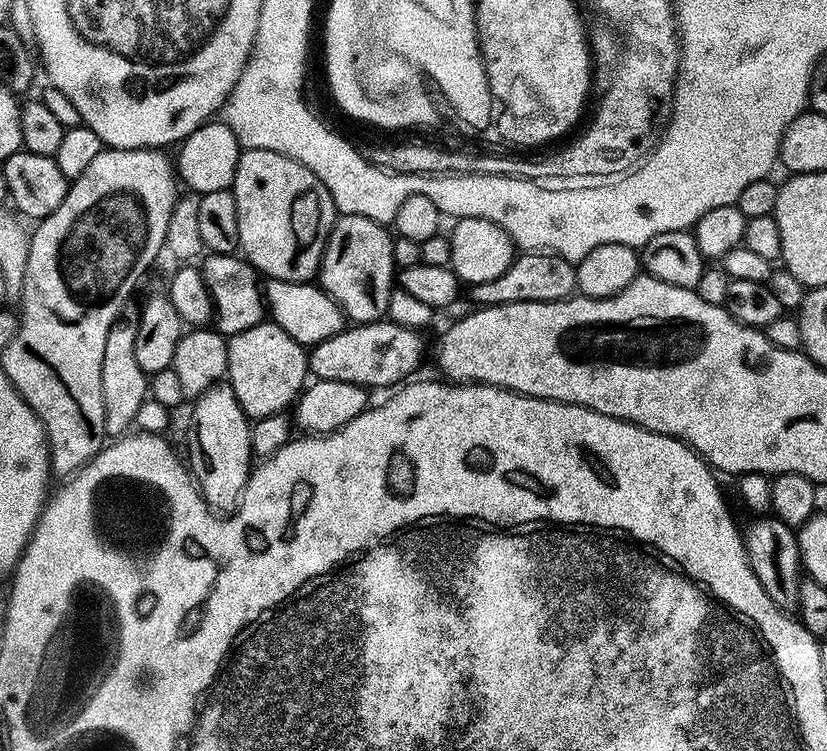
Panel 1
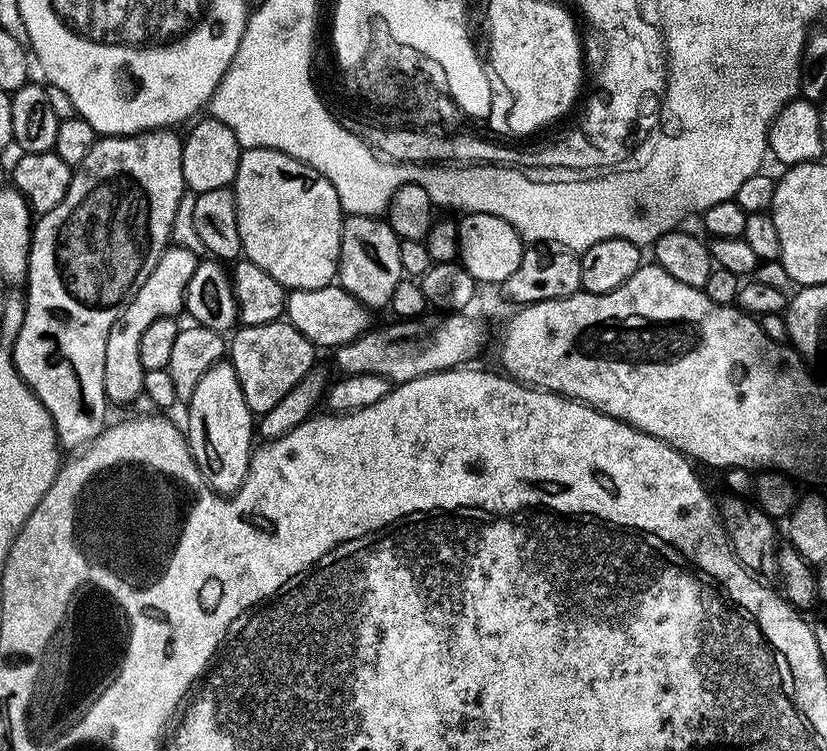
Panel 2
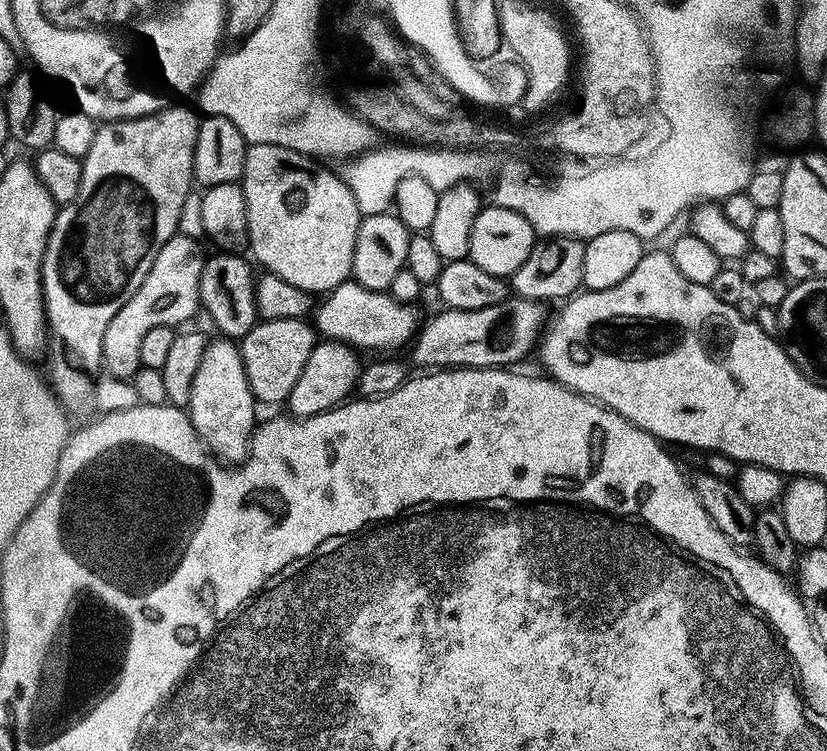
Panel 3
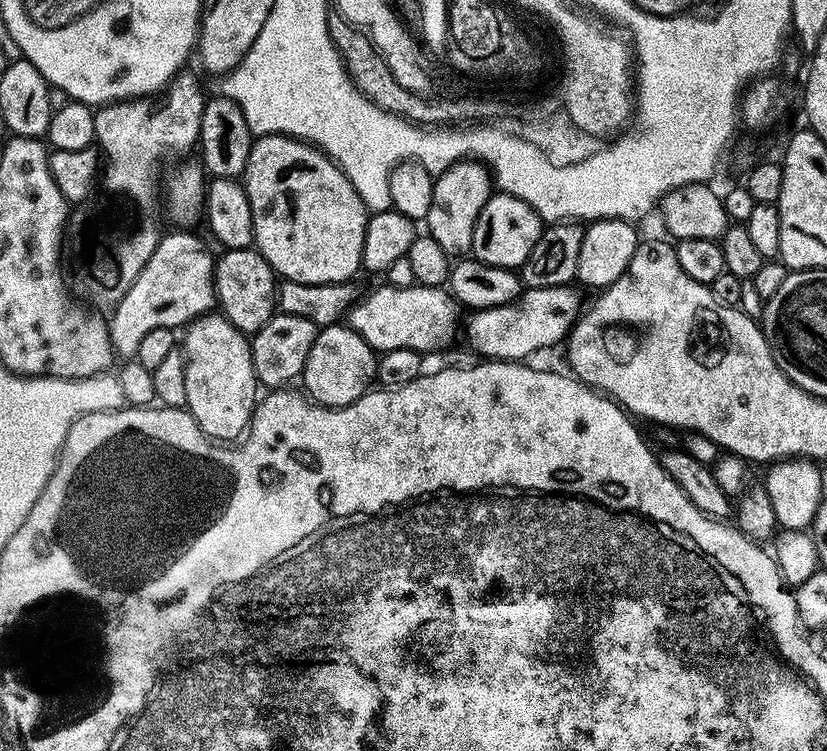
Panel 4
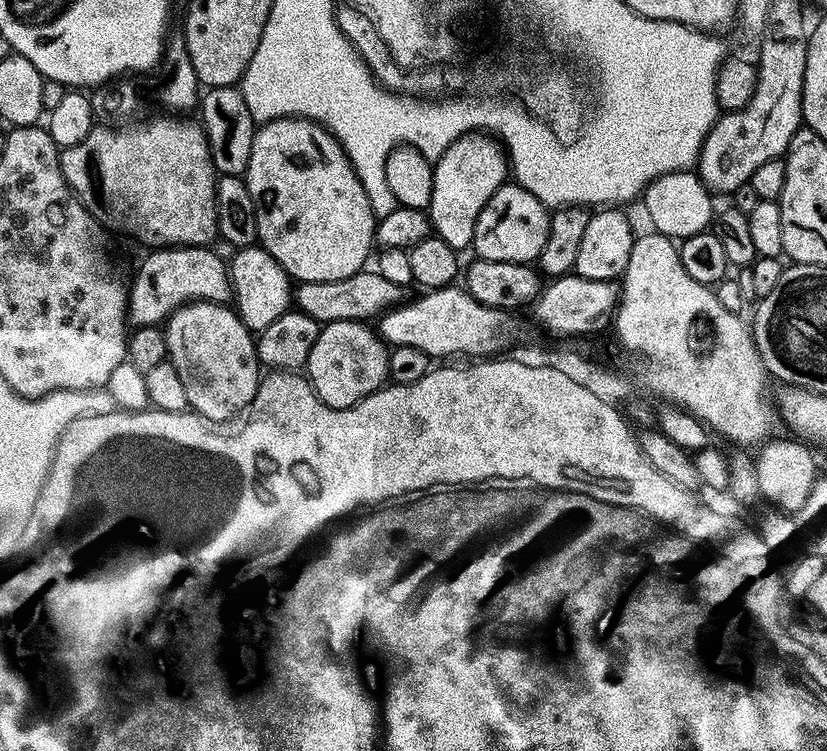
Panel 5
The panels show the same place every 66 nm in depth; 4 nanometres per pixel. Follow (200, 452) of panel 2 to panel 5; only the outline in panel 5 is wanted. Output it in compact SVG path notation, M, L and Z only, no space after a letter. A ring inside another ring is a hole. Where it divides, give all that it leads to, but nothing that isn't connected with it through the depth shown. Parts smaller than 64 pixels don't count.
M189 302L182 308L177 308L166 321L164 328L164 337L168 343L168 359L171 360L174 370L178 370L178 378L182 378L182 387L186 390L188 399L188 408L195 412L196 415L204 417L205 421L228 420L231 416L236 416L245 411L251 405L252 400L256 397L256 391L262 379L262 365L259 356L256 354L256 340L253 333L249 332L248 327L240 320L239 315L231 307L223 304L213 304L211 302Z

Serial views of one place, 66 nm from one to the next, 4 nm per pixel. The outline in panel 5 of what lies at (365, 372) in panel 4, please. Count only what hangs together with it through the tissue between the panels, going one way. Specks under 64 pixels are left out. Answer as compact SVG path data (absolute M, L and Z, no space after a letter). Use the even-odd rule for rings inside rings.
M358 320L334 322L321 327L318 342L314 342L314 350L310 350L310 358L306 365L306 379L316 392L316 399L319 403L331 408L353 408L357 402L365 400L389 379L389 345L372 328L370 330L368 327L367 323Z

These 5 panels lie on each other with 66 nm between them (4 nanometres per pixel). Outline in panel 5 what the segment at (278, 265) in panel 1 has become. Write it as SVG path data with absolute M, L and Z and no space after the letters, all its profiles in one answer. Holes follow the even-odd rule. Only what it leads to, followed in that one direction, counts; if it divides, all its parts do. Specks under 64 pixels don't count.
M282 116L279 120L270 120L261 123L256 129L256 137L250 150L250 162L246 173L250 198L254 198L256 207L256 221L258 222L258 244L265 248L267 252L284 267L289 277L296 282L334 282L342 278L350 278L350 274L361 271L368 260L368 255L374 249L376 239L376 225L378 217L372 213L370 198L354 170L354 166L348 160L348 155L344 152L342 145L336 141L328 129L317 124L314 120L306 120L294 116Z

